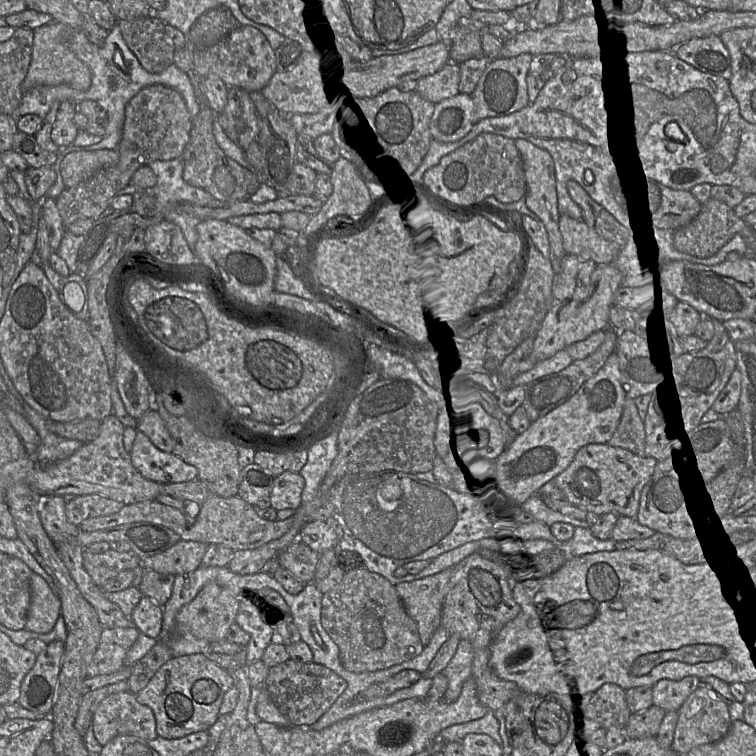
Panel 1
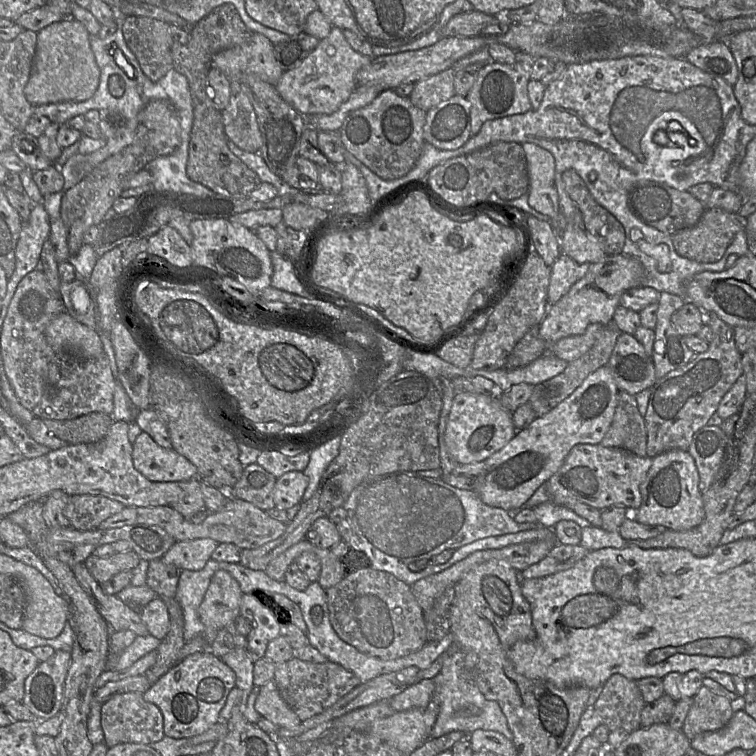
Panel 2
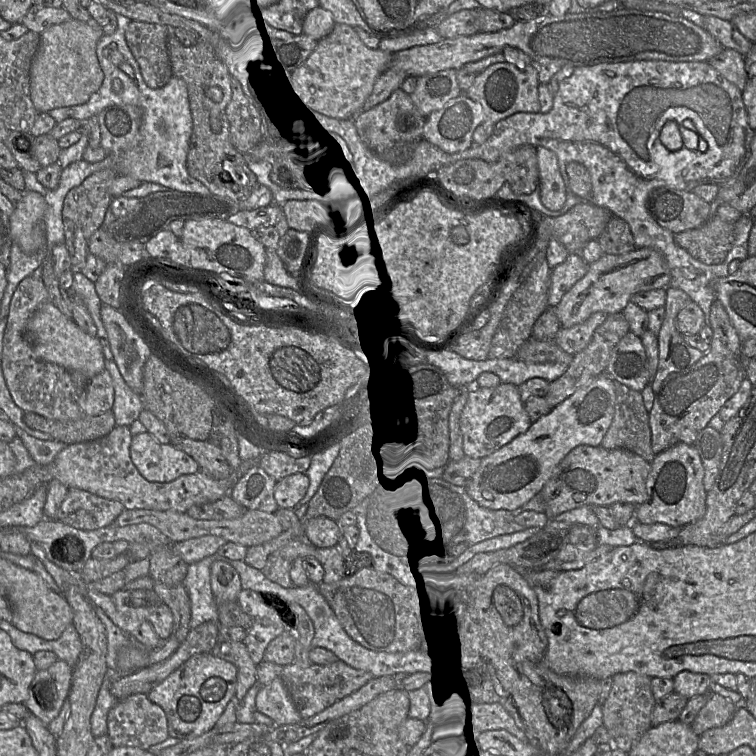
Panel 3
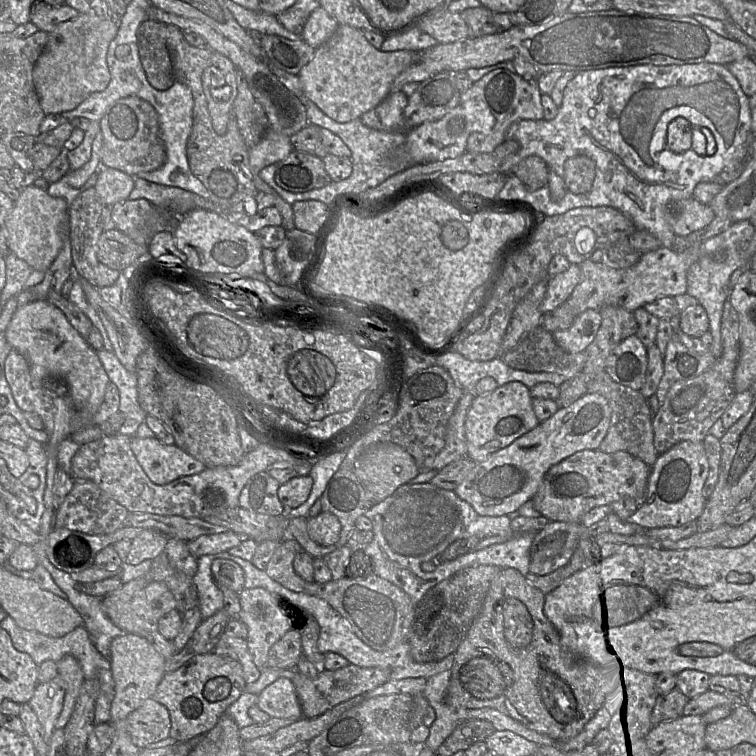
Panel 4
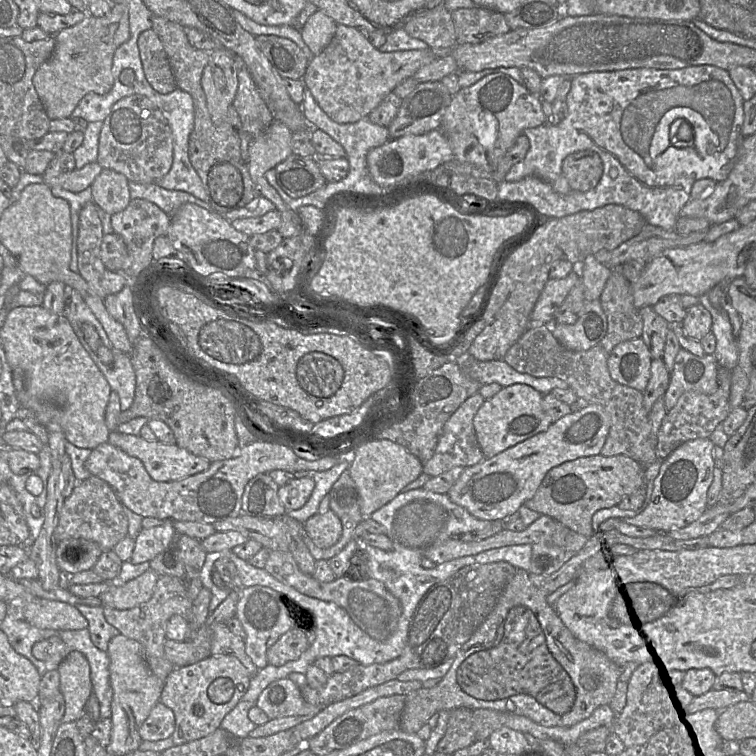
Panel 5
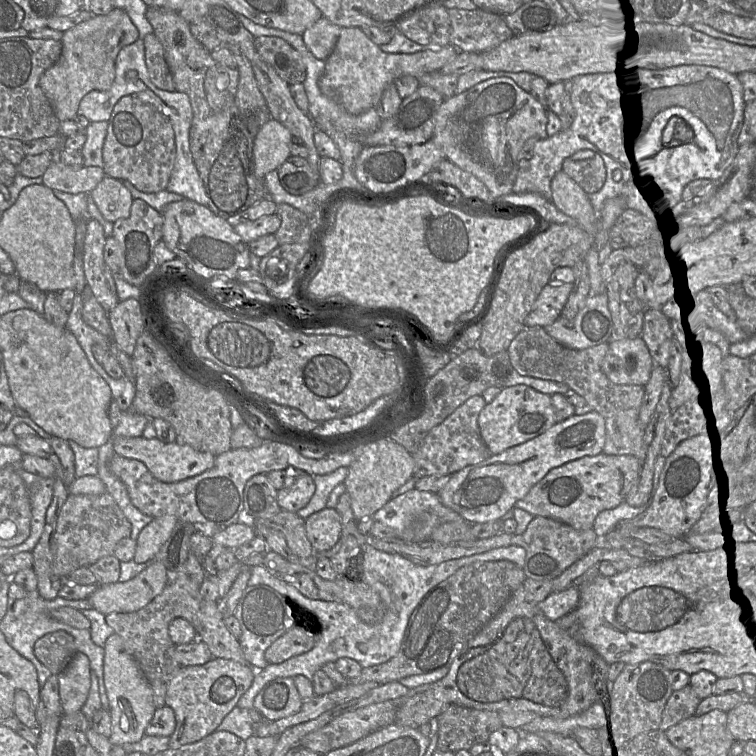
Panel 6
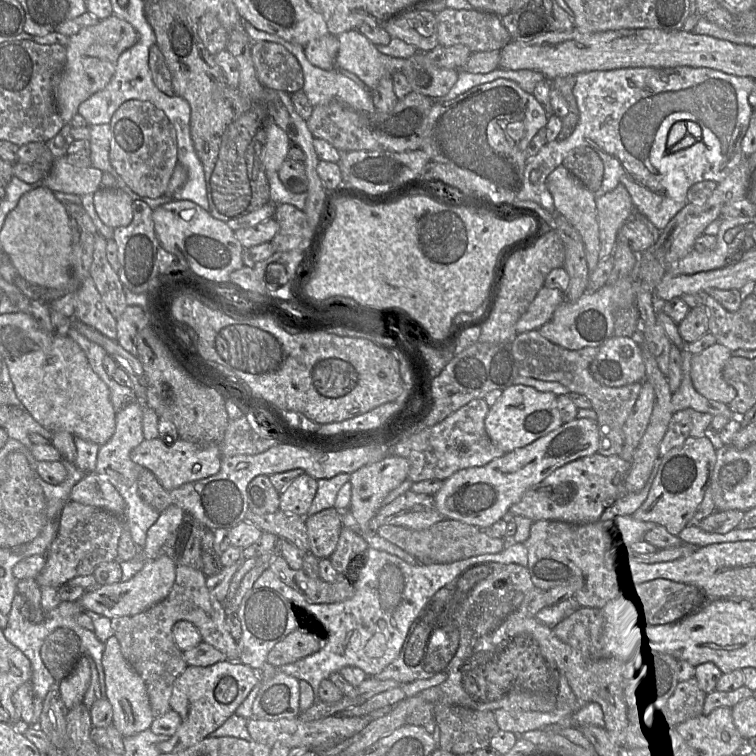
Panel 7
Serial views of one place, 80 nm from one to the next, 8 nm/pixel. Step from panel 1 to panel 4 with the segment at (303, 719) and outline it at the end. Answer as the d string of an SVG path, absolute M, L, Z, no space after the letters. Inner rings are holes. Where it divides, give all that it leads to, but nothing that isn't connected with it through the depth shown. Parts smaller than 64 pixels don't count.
M349 664L337 670L324 669L315 678L296 671L292 682L301 705L303 717L317 717L334 706L356 696L363 696L390 680L390 669L362 668Z

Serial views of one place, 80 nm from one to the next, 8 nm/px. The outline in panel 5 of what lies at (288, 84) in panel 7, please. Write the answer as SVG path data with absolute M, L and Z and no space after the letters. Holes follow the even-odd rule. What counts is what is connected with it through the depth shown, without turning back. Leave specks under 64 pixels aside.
M260 35L256 37L256 42L282 78L303 79L309 59L292 40L276 35Z

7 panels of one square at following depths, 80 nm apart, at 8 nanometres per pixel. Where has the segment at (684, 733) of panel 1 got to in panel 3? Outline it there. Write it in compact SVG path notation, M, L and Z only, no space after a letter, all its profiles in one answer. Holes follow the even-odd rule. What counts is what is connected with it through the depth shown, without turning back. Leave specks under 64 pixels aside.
M709 693L708 700L690 724L692 730L698 735L705 731L721 727L728 723L736 711L733 701L717 693Z

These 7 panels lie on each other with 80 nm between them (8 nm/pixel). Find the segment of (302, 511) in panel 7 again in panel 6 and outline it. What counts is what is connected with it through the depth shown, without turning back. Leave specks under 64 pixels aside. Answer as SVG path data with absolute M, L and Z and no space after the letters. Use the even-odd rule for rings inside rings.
M299 474L287 486L278 490L278 504L282 510L297 513L309 503L314 492L313 476Z

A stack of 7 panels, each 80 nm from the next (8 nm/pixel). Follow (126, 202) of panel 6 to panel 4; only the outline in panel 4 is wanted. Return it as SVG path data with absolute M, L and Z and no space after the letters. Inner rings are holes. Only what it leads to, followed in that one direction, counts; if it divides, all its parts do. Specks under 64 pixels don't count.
M102 166L97 172L95 189L106 206L128 199L134 188L134 177L114 168Z

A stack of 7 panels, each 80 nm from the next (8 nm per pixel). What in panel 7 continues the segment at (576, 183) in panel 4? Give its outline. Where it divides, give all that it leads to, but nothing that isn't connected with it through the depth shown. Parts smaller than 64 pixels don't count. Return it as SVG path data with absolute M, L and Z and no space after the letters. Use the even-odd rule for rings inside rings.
M588 146L572 149L562 166L567 168L589 191L595 193L602 185L604 165L598 153Z

